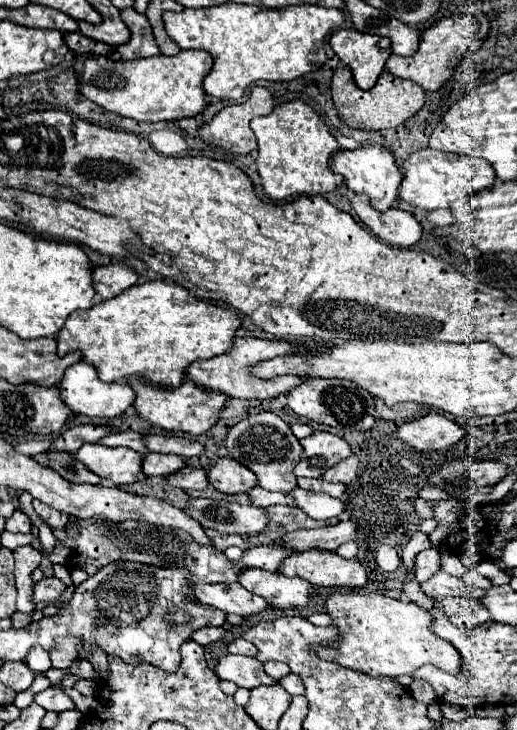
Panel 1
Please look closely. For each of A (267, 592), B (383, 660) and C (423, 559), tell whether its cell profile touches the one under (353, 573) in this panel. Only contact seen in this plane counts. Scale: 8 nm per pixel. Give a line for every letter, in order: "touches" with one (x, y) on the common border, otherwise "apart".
A: touches (298, 577)
B: touches (353, 589)
C: apart

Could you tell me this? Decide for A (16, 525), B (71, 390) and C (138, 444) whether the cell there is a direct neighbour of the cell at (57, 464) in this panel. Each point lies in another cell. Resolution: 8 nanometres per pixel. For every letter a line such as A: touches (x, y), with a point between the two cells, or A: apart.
A: apart
B: apart
C: apart

